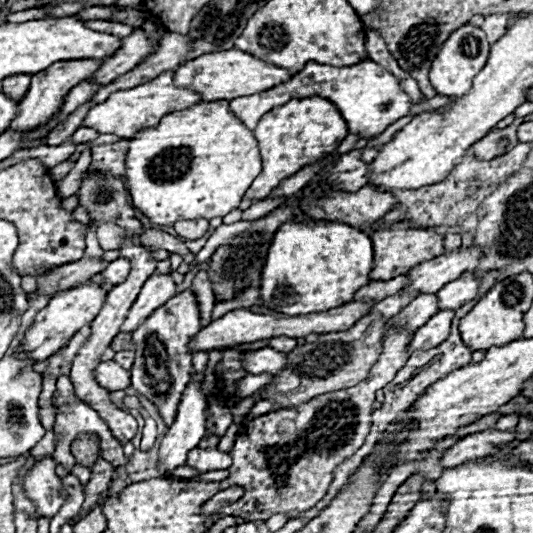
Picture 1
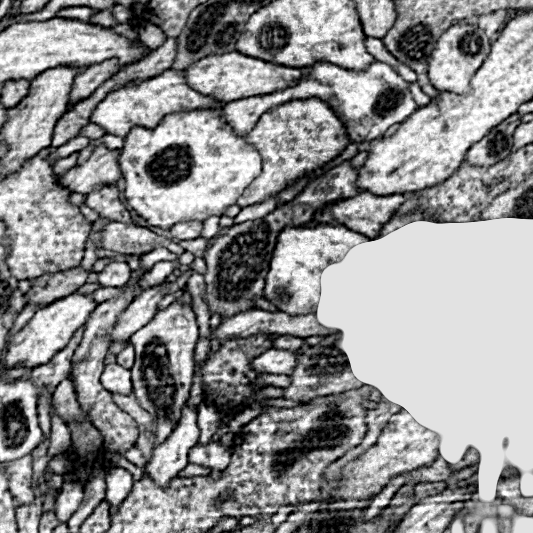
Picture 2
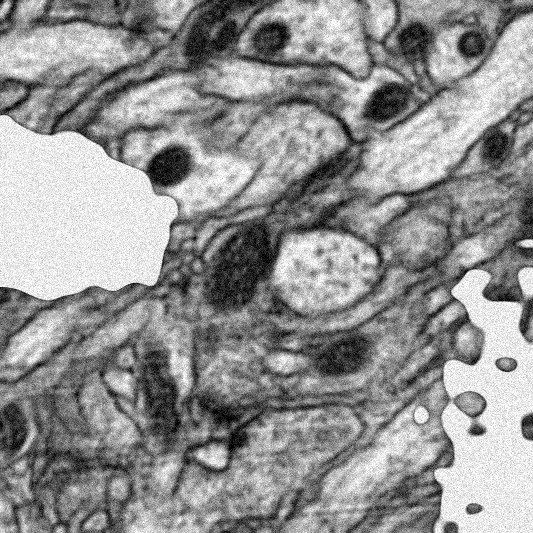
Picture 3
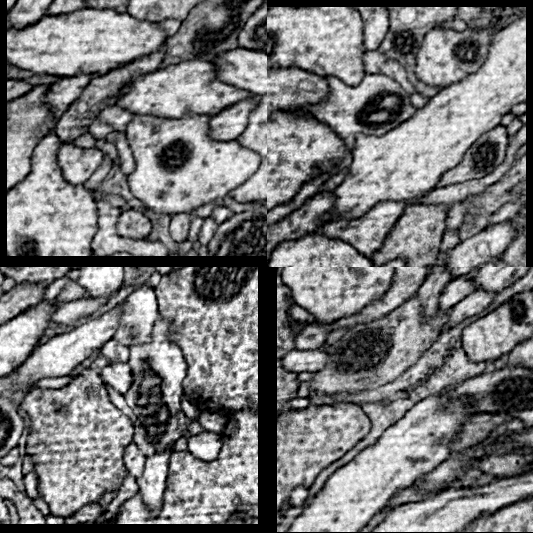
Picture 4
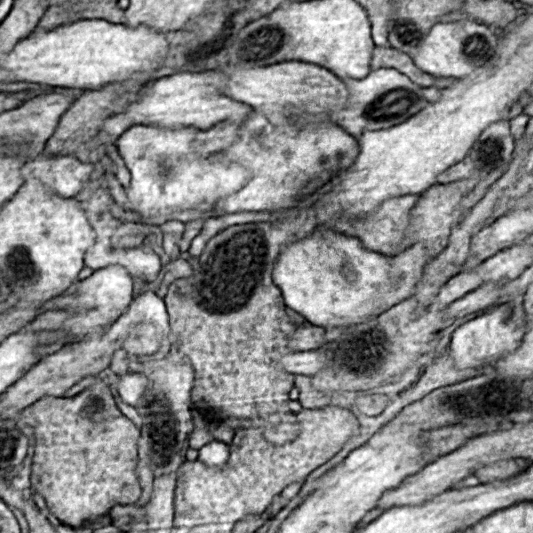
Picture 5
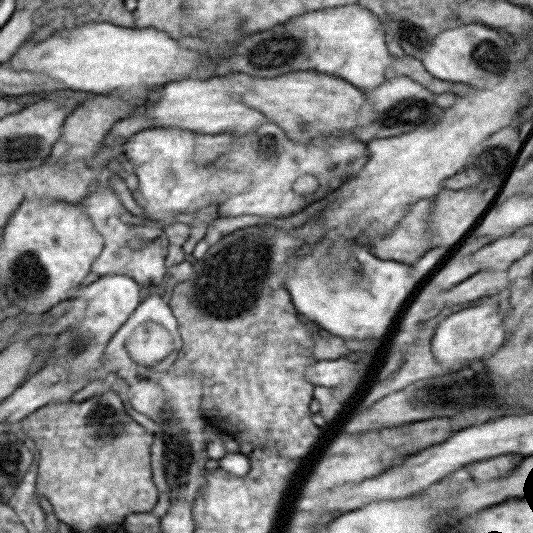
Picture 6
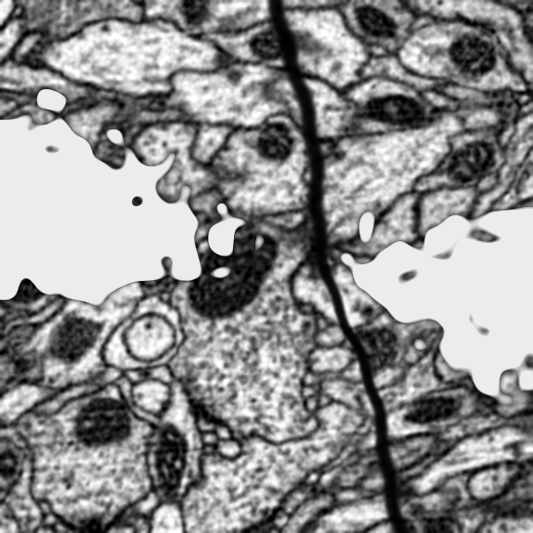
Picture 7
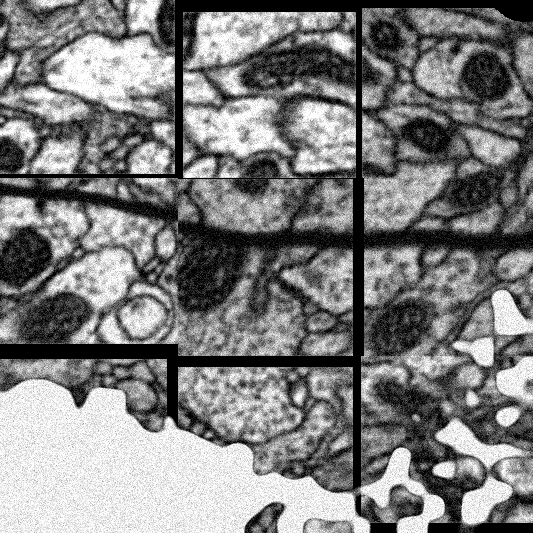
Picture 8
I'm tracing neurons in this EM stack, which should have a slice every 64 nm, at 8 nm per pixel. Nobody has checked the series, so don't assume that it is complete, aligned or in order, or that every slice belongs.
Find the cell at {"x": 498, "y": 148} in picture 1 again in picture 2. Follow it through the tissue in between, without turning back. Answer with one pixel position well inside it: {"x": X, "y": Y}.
{"x": 497, "y": 145}

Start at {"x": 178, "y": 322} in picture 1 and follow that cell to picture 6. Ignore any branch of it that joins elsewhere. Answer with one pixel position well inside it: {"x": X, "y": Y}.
{"x": 179, "y": 450}

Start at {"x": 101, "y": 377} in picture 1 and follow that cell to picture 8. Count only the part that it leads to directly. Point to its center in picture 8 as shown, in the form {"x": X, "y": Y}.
{"x": 138, "y": 394}

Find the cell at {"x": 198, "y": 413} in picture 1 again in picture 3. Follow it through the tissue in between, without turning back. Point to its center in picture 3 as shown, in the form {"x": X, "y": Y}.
{"x": 167, "y": 469}

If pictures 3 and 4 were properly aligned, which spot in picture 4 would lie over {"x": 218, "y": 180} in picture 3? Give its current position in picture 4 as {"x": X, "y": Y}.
{"x": 225, "y": 169}

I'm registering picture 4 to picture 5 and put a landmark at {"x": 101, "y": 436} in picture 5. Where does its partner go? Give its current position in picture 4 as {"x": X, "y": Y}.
{"x": 92, "y": 427}

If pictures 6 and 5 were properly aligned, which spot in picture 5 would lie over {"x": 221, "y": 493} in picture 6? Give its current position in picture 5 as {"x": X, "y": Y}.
{"x": 199, "y": 480}

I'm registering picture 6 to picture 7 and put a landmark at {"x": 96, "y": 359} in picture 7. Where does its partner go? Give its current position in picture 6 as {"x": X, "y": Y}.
{"x": 96, "y": 365}

